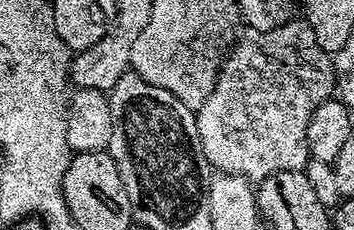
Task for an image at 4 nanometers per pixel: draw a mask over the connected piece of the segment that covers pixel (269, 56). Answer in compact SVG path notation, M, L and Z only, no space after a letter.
M300 17L289 20L288 23L273 31L264 34L252 33L249 36L249 39L241 38L229 50L224 62L220 64L220 76L216 79L210 97L196 112L196 124L198 125L198 137L200 138L203 158L206 160L207 166L209 163L210 166L216 167L212 169L217 172L226 175L241 175L243 179L249 181L259 181L279 171L304 171L310 158L308 142L306 141L306 129L310 125L310 117L314 113L314 109L318 109L318 105L322 105L327 99L333 98L334 95L336 70L332 68L333 56L327 55L322 49L322 45L318 45L318 37L314 37L314 29L310 29L310 25Z

